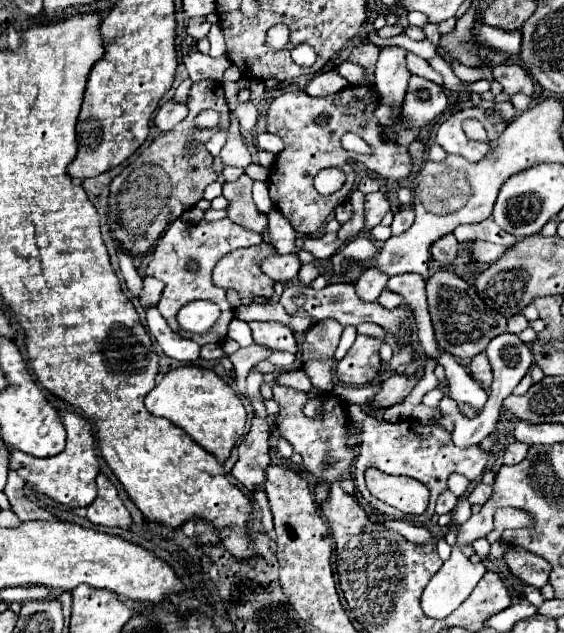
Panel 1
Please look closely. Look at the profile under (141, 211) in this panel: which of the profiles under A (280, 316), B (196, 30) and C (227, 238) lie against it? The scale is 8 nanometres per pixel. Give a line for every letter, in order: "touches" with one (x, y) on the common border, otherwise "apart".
A: apart
B: apart
C: touches (164, 231)

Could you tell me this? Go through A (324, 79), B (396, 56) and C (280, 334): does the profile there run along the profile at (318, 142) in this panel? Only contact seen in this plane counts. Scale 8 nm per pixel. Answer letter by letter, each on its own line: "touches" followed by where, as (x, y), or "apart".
A: touches (324, 95)
B: touches (374, 78)
C: apart

